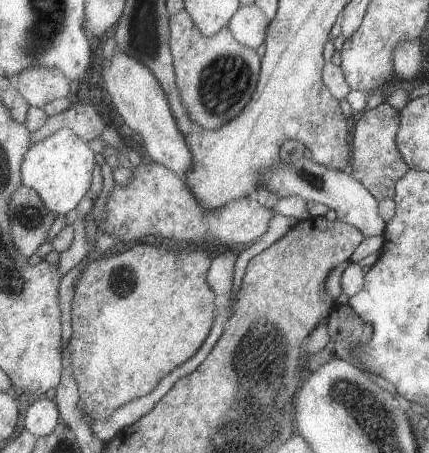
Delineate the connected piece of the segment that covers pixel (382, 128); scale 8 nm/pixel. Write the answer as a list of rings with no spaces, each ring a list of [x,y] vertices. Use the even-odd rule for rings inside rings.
[[[382,100],[375,108],[366,109],[357,121],[353,138],[351,138],[353,155],[351,174],[364,187],[369,188],[372,195],[379,201],[394,200],[397,183],[411,170],[398,149],[398,129],[400,129],[400,110]]]

